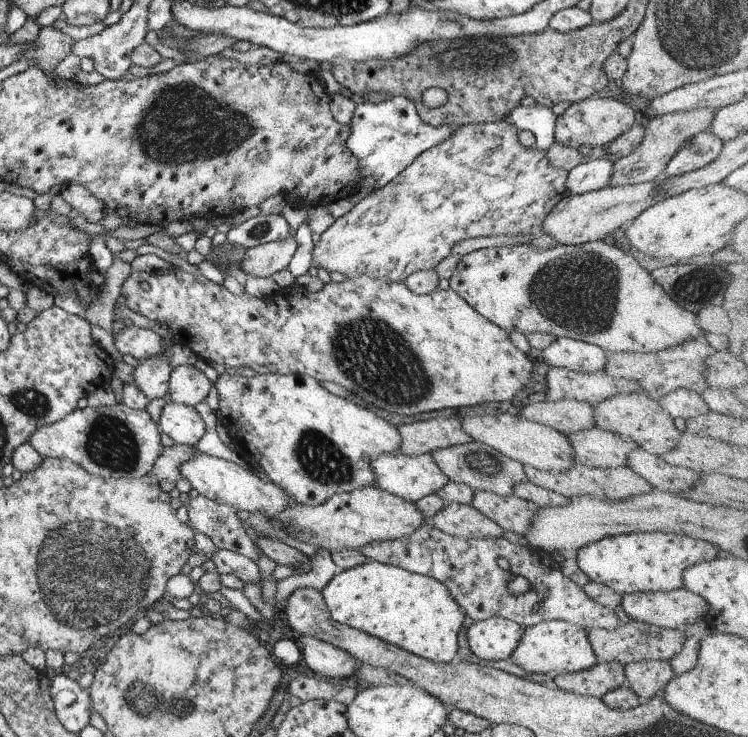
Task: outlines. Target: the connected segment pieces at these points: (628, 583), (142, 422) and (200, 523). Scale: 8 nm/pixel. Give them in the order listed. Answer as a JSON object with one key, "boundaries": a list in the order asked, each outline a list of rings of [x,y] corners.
{"boundaries":[[[[634,532],[608,536],[582,546],[575,553],[580,570],[589,581],[604,584],[620,595],[632,592],[671,592],[683,589],[682,572],[700,562],[717,558],[720,548],[710,542],[686,534]]],[[[122,403],[114,406],[100,406],[96,408],[76,408],[69,416],[62,418],[54,424],[46,424],[36,428],[36,431],[28,443],[42,458],[69,459],[76,462],[88,474],[110,479],[138,479],[149,475],[154,462],[162,454],[164,445],[161,442],[161,432],[158,424],[152,420],[152,416],[146,410],[135,410],[128,408]]],[[[201,495],[189,500],[188,504],[192,526],[198,533],[210,538],[216,549],[230,550],[254,562],[262,556],[244,530],[237,516],[238,508]]]]}

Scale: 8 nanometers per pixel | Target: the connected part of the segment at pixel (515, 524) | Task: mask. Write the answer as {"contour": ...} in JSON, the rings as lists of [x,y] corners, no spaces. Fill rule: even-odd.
{"contour":[[[476,491],[471,506],[503,530],[524,537],[539,507],[515,495],[499,496],[489,491]]]}

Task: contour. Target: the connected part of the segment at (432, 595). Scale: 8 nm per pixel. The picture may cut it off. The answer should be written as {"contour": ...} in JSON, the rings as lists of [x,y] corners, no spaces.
{"contour":[[[368,560],[336,574],[321,594],[332,620],[338,624],[366,632],[434,663],[450,663],[458,653],[458,632],[464,626],[465,614],[438,580]]]}

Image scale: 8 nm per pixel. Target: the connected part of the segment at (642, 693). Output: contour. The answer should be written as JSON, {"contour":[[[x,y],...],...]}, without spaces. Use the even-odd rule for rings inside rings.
{"contour":[[[642,660],[625,666],[626,686],[642,700],[655,698],[675,677],[669,662]]]}

